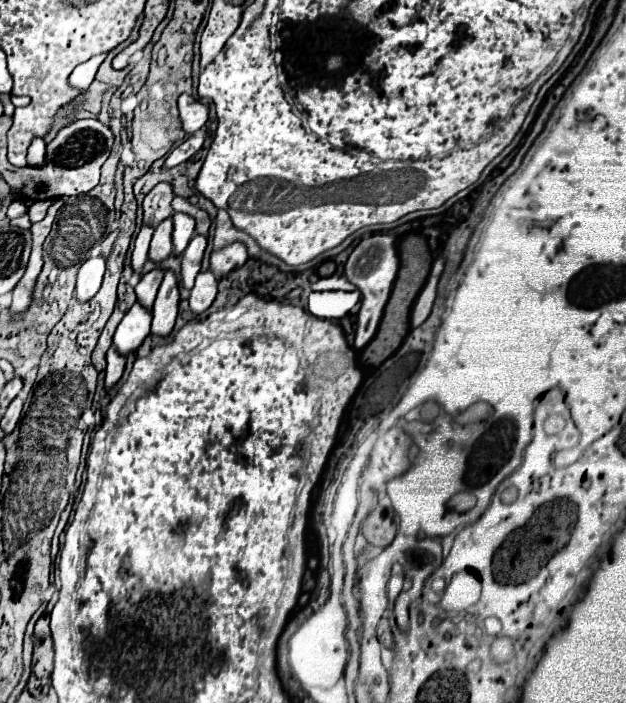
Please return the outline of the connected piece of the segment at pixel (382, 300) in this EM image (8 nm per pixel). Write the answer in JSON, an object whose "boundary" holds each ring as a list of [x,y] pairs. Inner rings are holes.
{"boundary":[[[374,233],[366,239],[362,239],[358,243],[358,247],[350,253],[348,261],[346,261],[346,277],[350,283],[354,283],[358,287],[361,296],[366,300],[366,298],[371,298],[373,302],[374,311],[372,311],[372,317],[370,318],[366,329],[366,339],[368,343],[375,336],[381,317],[383,317],[385,305],[388,302],[388,297],[390,297],[390,291],[392,291],[392,283],[396,279],[396,273],[398,273],[398,265],[400,265],[400,259],[398,259],[398,247],[396,247],[396,237],[392,235],[382,235],[382,233]]]}

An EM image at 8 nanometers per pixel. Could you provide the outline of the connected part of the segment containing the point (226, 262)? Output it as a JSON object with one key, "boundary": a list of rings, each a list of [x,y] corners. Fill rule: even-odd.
{"boundary":[[[236,241],[232,245],[226,245],[218,251],[212,251],[212,257],[210,257],[210,269],[216,273],[216,277],[224,277],[228,275],[232,269],[236,267],[242,267],[248,259],[248,251],[246,251],[246,245]]]}

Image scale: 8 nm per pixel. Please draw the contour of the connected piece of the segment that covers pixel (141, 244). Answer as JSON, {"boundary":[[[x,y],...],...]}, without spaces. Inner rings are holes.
{"boundary":[[[142,225],[140,233],[138,233],[138,237],[136,237],[134,253],[132,253],[132,269],[134,269],[134,273],[140,273],[144,261],[146,261],[146,257],[148,257],[148,247],[150,247],[152,233],[154,233],[154,227]]]}

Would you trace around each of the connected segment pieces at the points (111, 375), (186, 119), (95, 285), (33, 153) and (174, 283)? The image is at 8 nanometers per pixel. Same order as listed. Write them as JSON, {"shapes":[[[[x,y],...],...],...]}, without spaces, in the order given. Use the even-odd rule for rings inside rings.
{"shapes":[[[[114,345],[108,349],[106,359],[108,359],[108,367],[106,367],[106,389],[112,389],[120,381],[120,377],[124,373],[126,359],[116,351]]],[[[182,93],[178,97],[178,109],[180,109],[180,119],[184,125],[184,131],[188,135],[194,135],[208,121],[208,105],[198,101],[190,93]]],[[[96,257],[96,259],[88,259],[78,273],[78,281],[76,281],[76,299],[78,301],[88,301],[92,299],[100,285],[102,285],[102,277],[104,277],[104,269],[106,269],[106,257]]],[[[36,139],[36,149],[28,151],[28,163],[36,165],[36,167],[42,167],[44,165],[44,155],[46,155],[46,145],[44,145],[44,141]]],[[[172,271],[164,273],[164,281],[158,289],[158,297],[152,307],[152,333],[166,337],[176,321],[178,315],[178,303],[180,303],[180,291],[178,291],[178,279]]]]}

